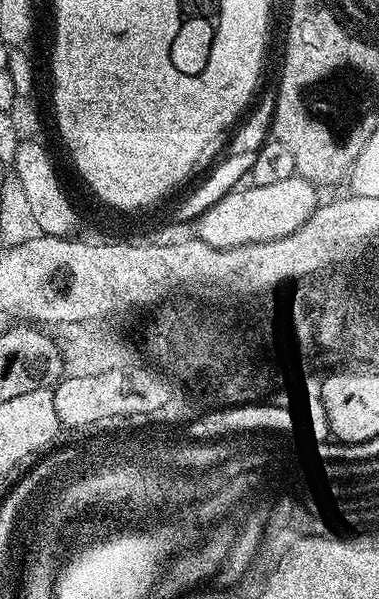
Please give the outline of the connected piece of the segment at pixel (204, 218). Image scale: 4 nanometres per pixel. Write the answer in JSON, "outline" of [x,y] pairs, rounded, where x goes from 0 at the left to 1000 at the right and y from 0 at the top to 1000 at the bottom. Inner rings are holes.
{"outline":[[[784,290],[755,301],[734,301],[734,307],[654,307],[646,317],[639,316],[609,317],[549,352],[533,354],[512,371],[515,396],[575,416],[734,401],[784,386],[844,342],[844,321],[834,307]]]}

